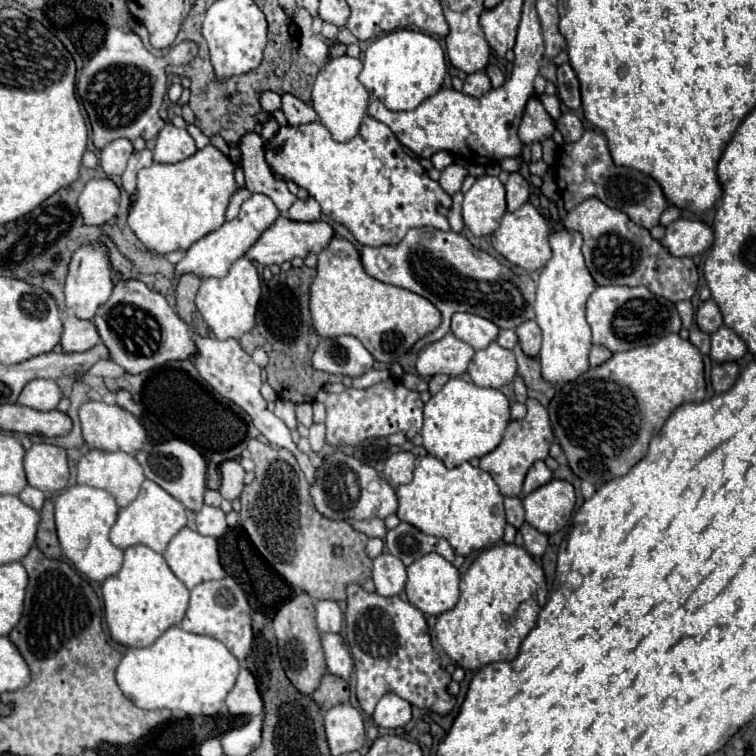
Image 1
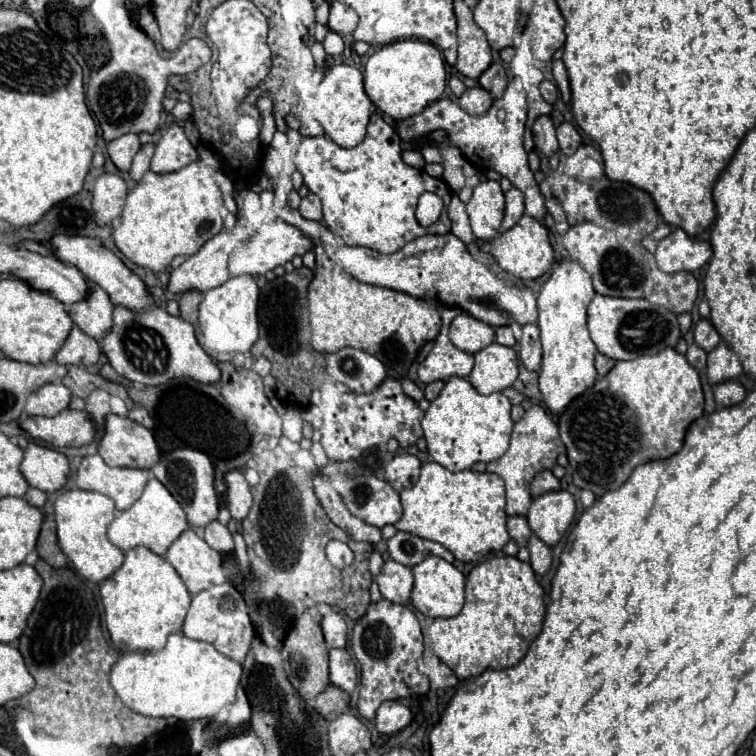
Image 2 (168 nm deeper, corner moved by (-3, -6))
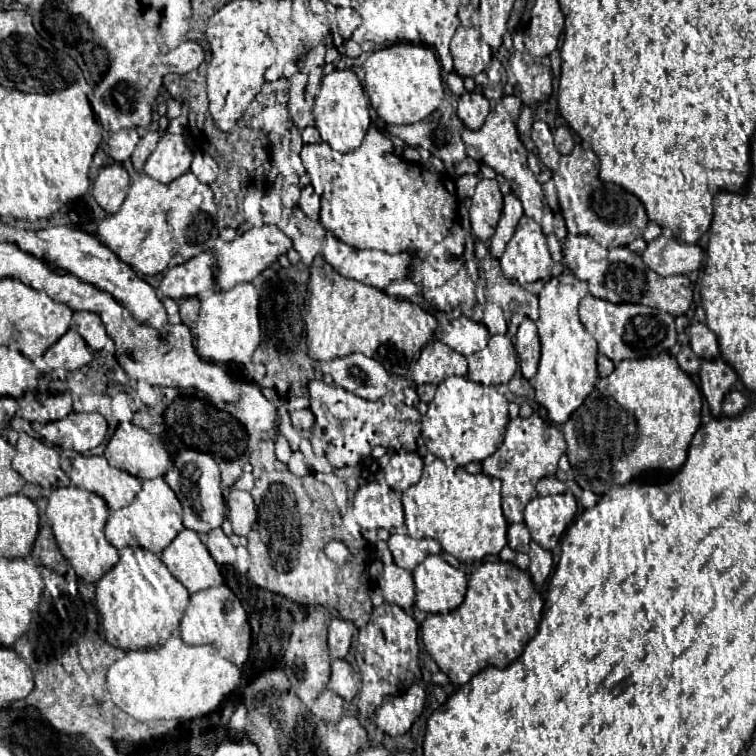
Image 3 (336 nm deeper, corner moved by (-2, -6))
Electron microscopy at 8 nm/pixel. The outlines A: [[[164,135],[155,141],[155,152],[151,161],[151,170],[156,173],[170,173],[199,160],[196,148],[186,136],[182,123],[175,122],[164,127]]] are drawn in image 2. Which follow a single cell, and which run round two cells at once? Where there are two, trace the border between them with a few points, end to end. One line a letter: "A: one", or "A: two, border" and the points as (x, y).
A: one

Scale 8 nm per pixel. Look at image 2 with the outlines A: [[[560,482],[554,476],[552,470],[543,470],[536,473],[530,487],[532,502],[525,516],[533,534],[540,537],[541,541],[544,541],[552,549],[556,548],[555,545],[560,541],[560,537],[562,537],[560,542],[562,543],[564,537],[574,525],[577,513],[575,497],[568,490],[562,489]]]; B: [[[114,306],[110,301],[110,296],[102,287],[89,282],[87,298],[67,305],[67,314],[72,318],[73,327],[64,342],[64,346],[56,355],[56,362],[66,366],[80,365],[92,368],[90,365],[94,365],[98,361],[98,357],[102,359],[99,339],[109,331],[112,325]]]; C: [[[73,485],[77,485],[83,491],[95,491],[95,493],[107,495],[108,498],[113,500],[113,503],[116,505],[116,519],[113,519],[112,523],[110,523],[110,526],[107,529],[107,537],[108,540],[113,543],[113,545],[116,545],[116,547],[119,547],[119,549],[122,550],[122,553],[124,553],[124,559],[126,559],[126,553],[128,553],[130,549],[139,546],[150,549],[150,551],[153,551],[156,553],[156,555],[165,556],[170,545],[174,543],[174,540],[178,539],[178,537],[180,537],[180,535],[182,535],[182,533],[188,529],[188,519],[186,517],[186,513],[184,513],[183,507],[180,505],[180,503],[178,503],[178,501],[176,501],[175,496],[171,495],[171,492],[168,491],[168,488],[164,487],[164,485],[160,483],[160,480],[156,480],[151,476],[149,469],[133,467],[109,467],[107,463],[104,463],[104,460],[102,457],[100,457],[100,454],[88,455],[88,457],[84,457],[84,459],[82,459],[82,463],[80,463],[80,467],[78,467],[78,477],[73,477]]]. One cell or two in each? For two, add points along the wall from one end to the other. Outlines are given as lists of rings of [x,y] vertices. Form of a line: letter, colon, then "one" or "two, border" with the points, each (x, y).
A: two, border (561, 488), (543, 492), (532, 498)
B: two, border (73, 324), (86, 333), (98, 340)
C: two, border (152, 477), (133, 503), (116, 515)

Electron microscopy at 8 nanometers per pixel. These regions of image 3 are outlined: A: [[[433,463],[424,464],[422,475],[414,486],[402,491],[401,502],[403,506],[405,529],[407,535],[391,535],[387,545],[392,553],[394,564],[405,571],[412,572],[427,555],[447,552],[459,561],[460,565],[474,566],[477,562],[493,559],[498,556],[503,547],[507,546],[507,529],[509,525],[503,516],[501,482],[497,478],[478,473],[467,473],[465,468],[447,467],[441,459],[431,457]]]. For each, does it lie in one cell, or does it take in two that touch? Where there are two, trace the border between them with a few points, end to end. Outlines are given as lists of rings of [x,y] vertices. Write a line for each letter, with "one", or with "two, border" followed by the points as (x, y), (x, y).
A: two, border (407, 535), (413, 538), (432, 538), (442, 551)

